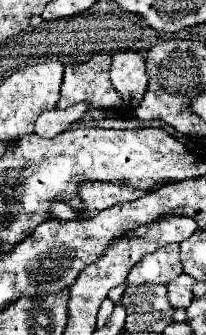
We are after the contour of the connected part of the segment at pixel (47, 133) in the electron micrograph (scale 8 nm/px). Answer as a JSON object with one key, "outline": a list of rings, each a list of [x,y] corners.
{"outline":[[[75,105],[71,109],[51,109],[47,113],[41,113],[37,123],[35,123],[35,129],[37,129],[37,135],[39,137],[55,137],[57,133],[61,133],[63,129],[67,129],[67,125],[71,121],[77,121],[83,117],[85,113],[85,105]]]}

